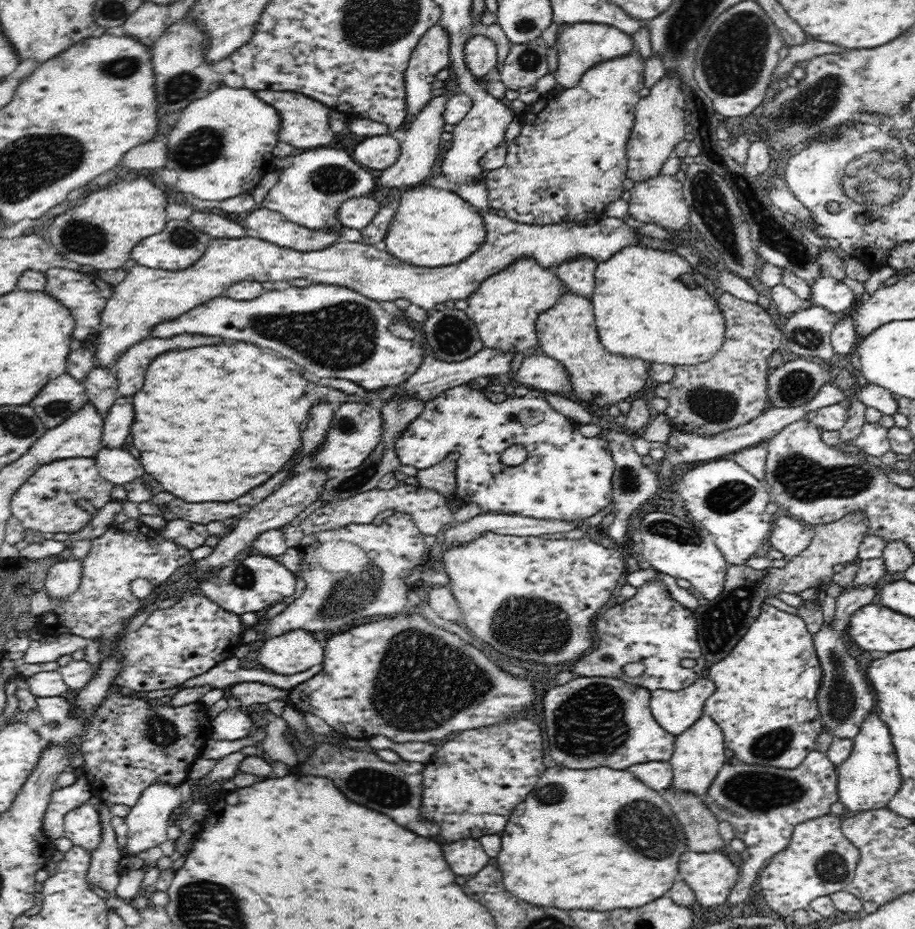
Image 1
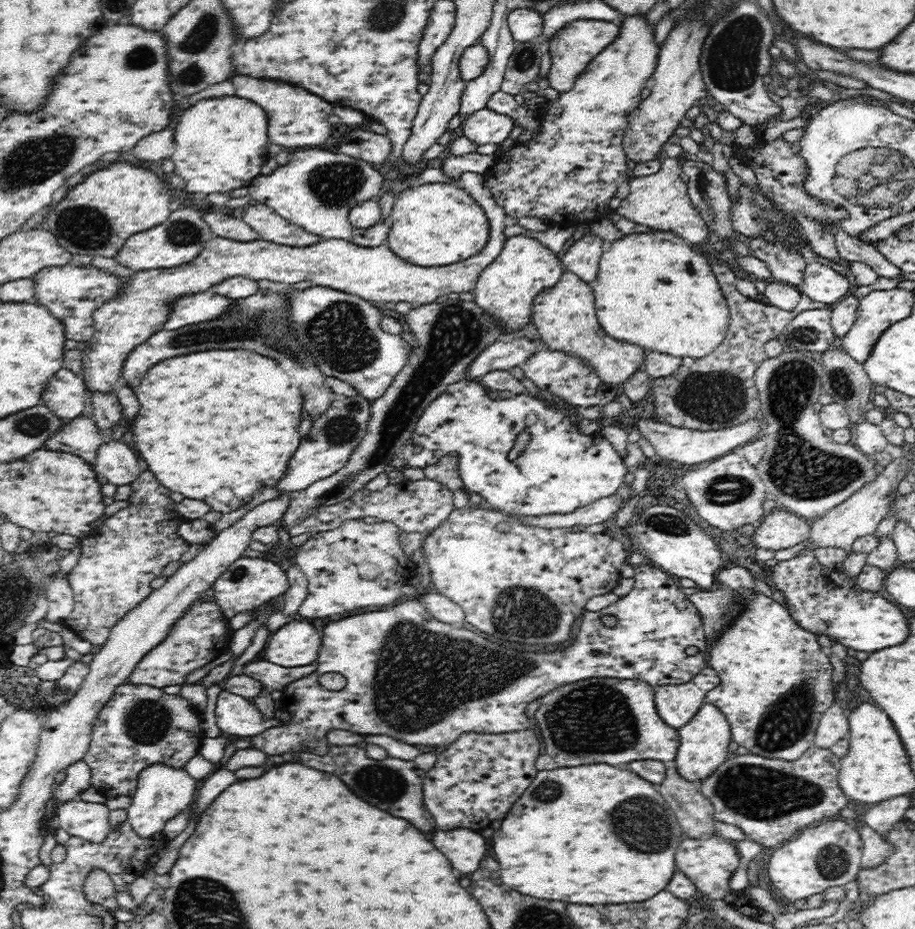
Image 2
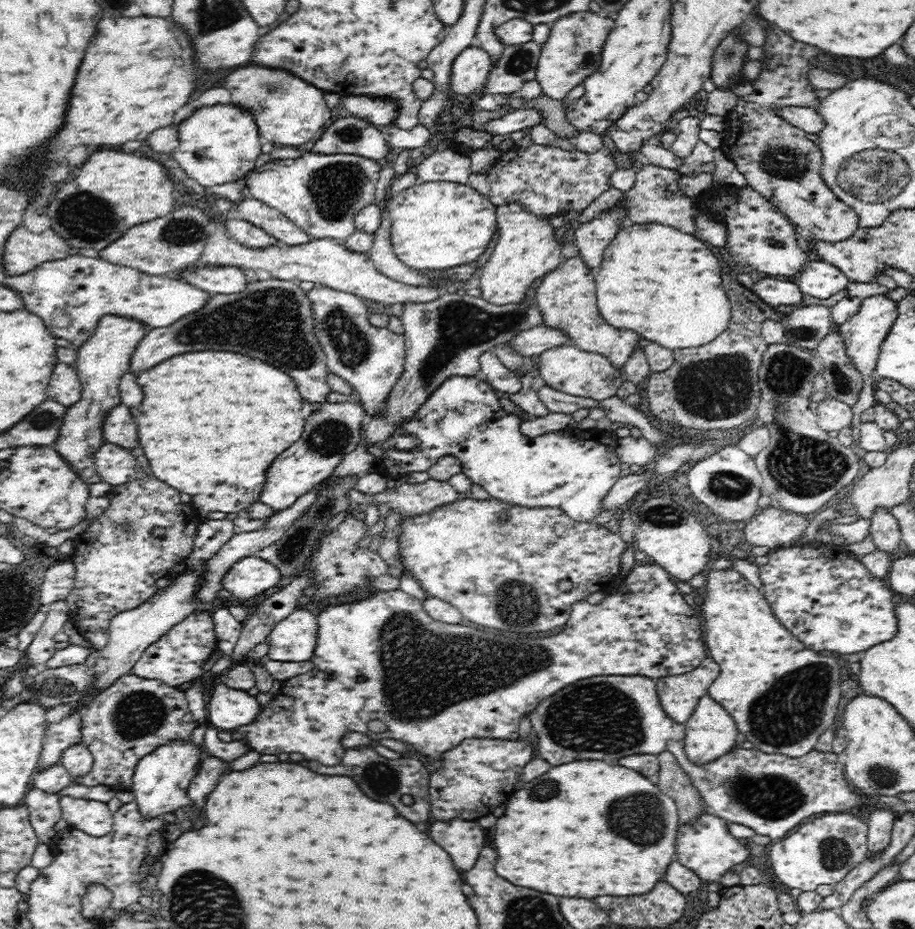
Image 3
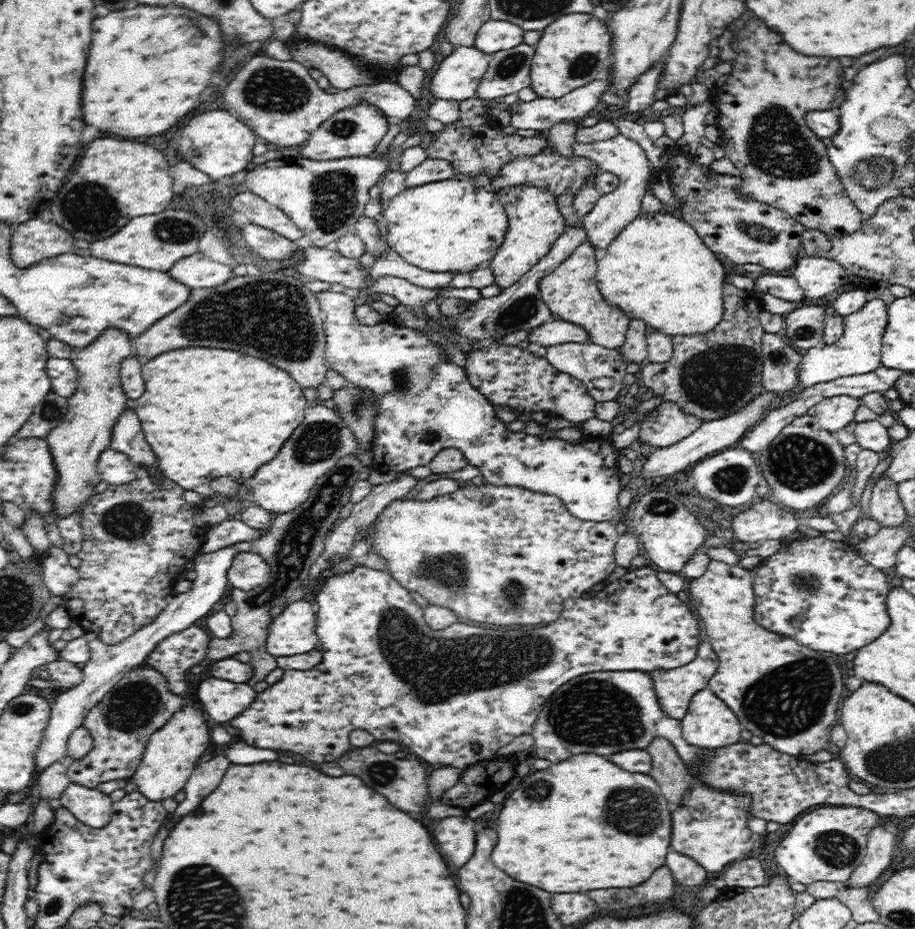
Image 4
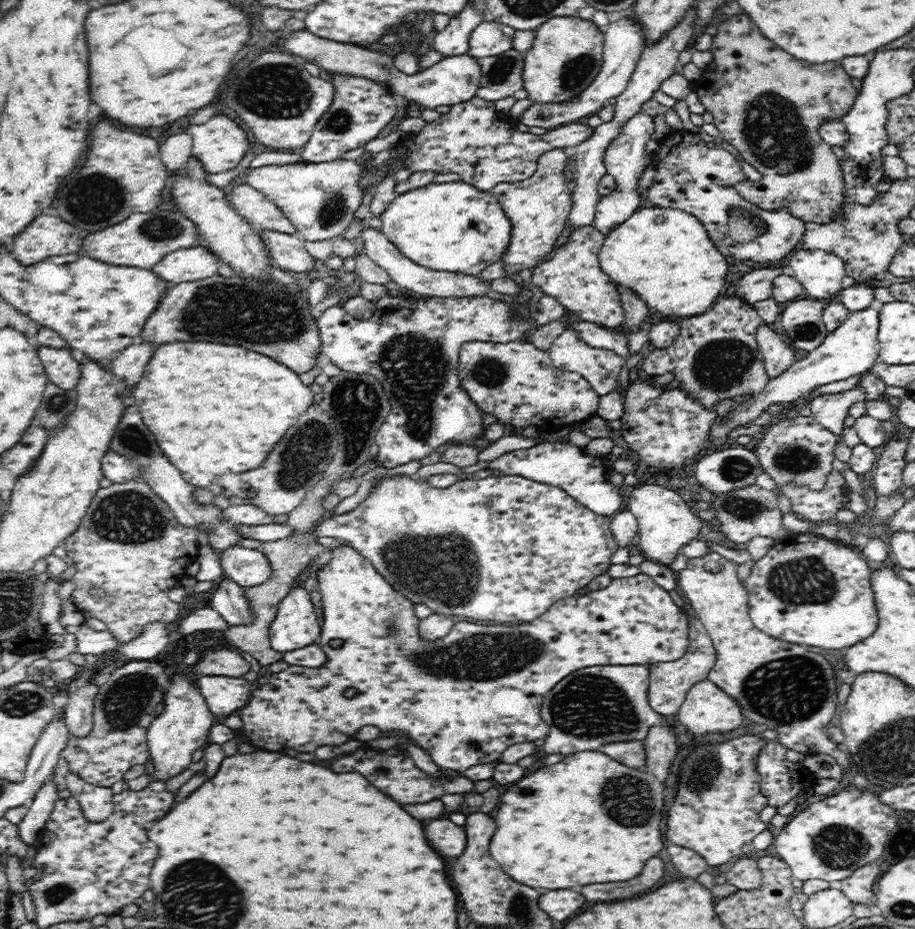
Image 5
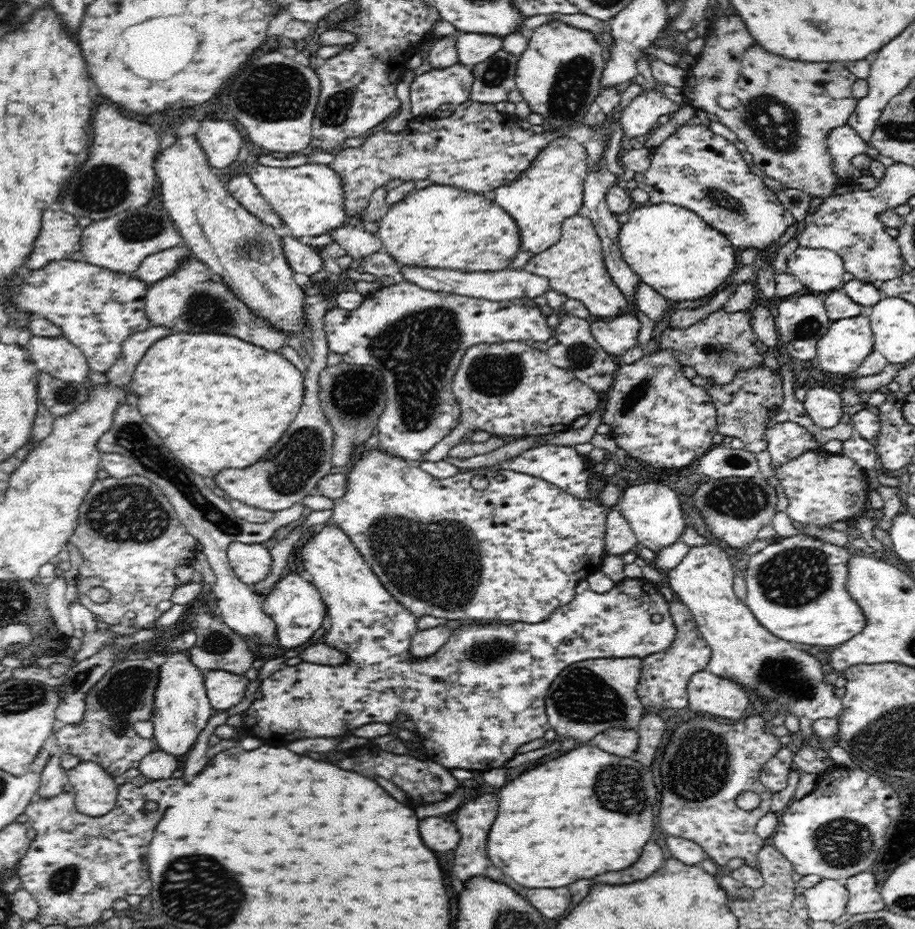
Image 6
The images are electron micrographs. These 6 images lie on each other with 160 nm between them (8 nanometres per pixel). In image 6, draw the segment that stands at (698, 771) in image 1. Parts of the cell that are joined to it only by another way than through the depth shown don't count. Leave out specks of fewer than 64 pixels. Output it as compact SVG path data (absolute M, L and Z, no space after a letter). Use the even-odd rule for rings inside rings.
M703 670L690 677L687 684L687 695L688 707L696 715L735 721L744 717L749 694L738 683Z

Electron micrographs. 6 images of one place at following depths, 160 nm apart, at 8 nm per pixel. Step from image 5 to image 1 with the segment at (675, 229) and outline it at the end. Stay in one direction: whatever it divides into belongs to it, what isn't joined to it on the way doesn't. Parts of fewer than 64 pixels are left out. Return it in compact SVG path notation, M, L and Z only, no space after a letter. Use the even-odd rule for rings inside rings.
M643 245L627 246L619 250L608 262L599 262L596 266L596 278L591 296L594 309L595 325L600 337L600 343L608 353L622 357L634 357L649 363L672 366L697 365L712 358L725 342L724 317L716 307L717 290L706 278L698 278L704 284L708 282L710 292L698 288L688 288L682 282L682 274L692 270L692 266L668 252L660 252Z

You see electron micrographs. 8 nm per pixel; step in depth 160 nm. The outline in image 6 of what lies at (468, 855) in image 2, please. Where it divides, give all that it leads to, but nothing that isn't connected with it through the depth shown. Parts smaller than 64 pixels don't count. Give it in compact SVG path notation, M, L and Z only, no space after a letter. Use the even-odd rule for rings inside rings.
M430 816L430 818L424 818L420 822L420 834L422 834L424 844L436 852L454 850L458 846L458 840L460 840L458 832L459 830L456 830L456 826L452 822L446 822L442 818Z

